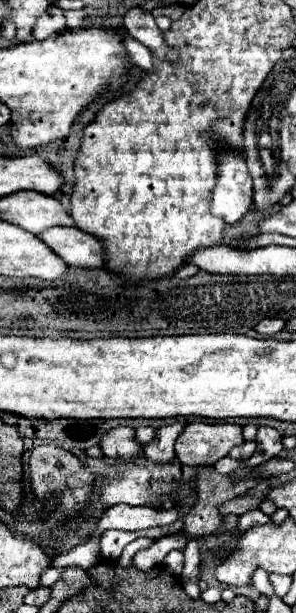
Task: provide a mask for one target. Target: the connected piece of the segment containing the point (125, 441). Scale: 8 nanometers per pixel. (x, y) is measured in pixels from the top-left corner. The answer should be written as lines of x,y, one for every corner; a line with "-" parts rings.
118,426
106,436
102,436
100,450
108,458
120,458
120,460
134,460
140,454
140,442
136,440
136,434
132,428

